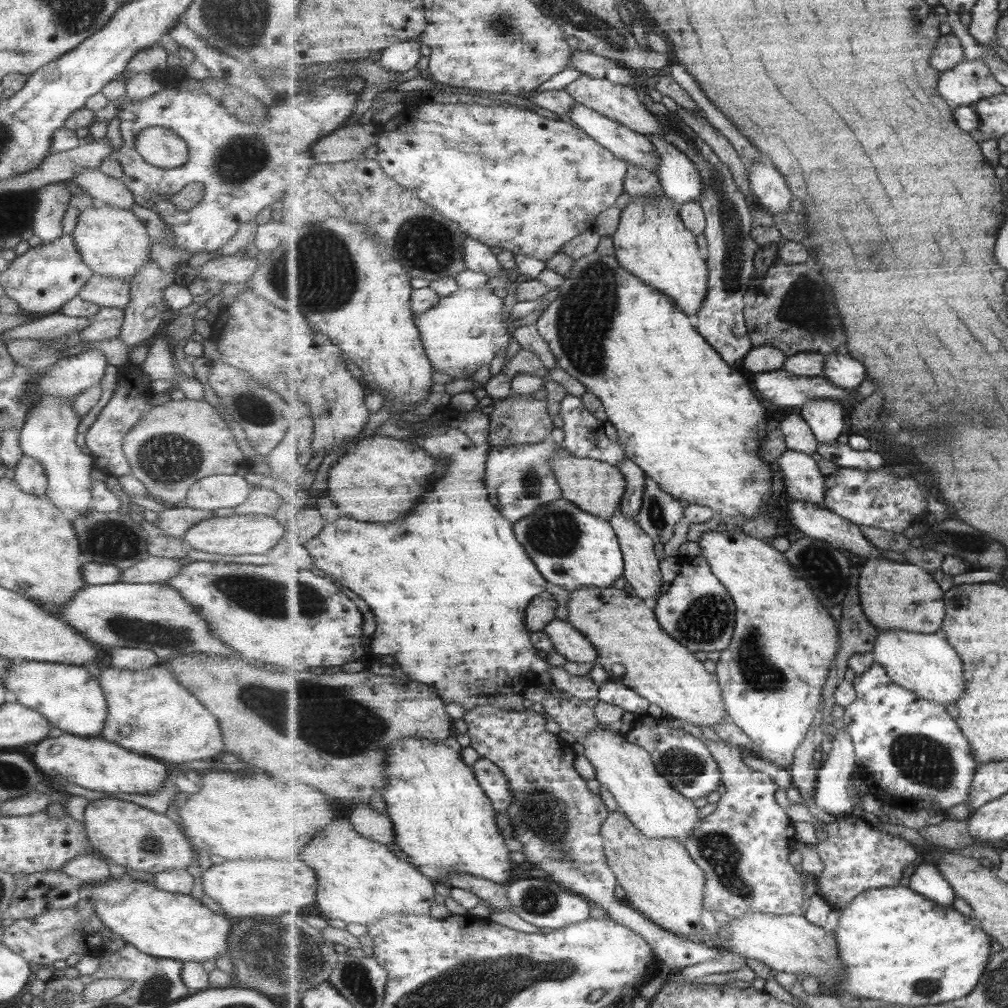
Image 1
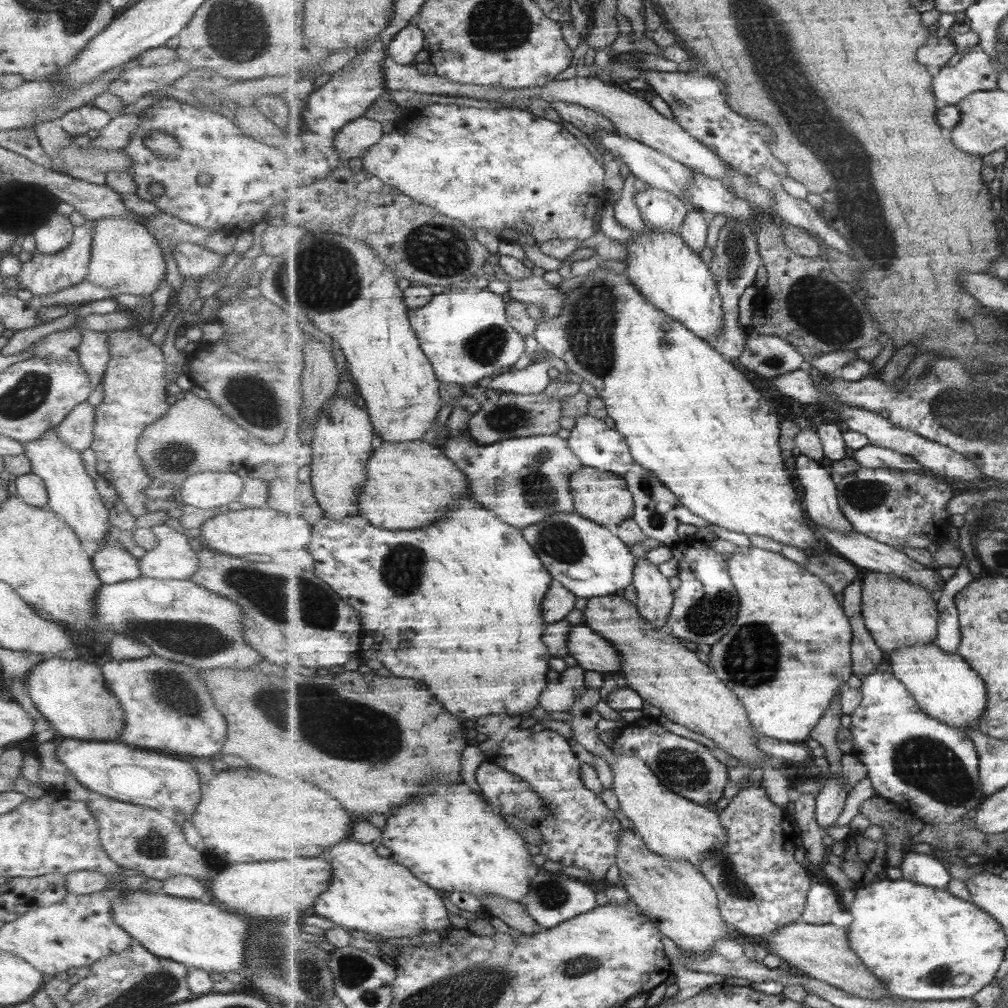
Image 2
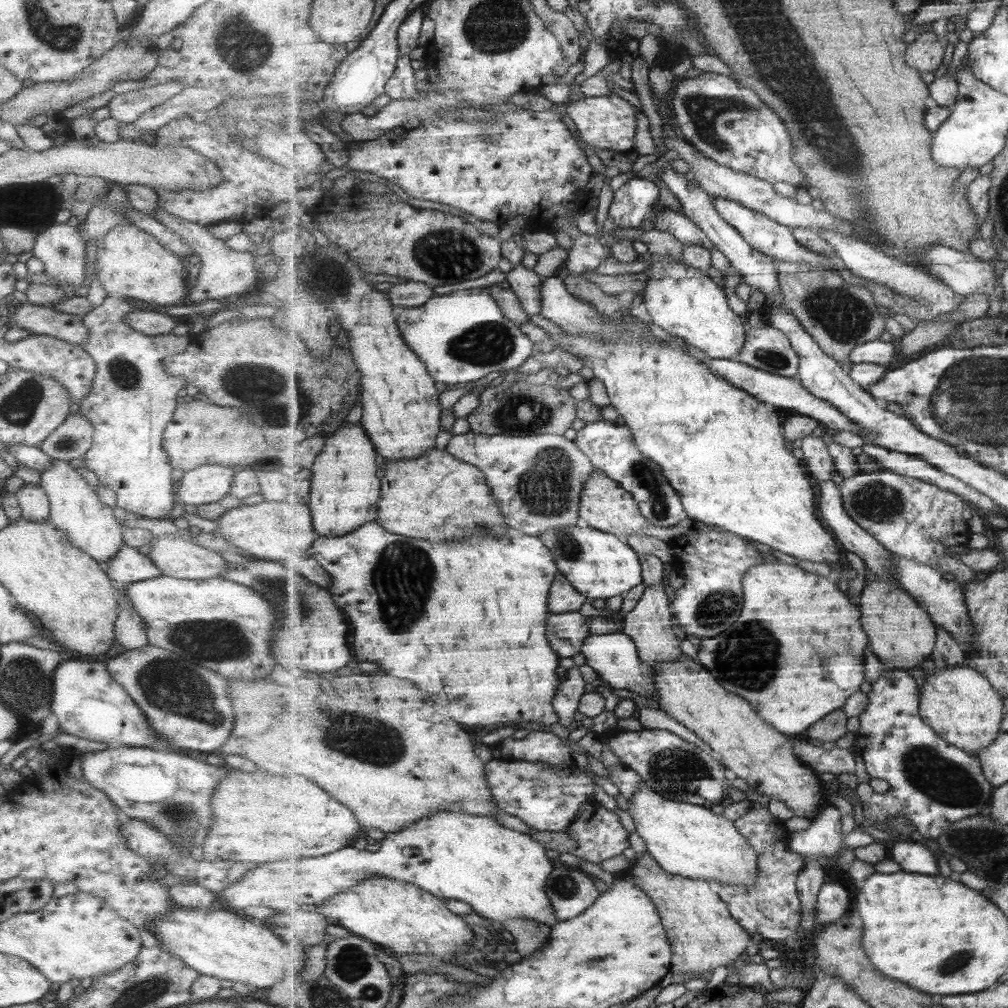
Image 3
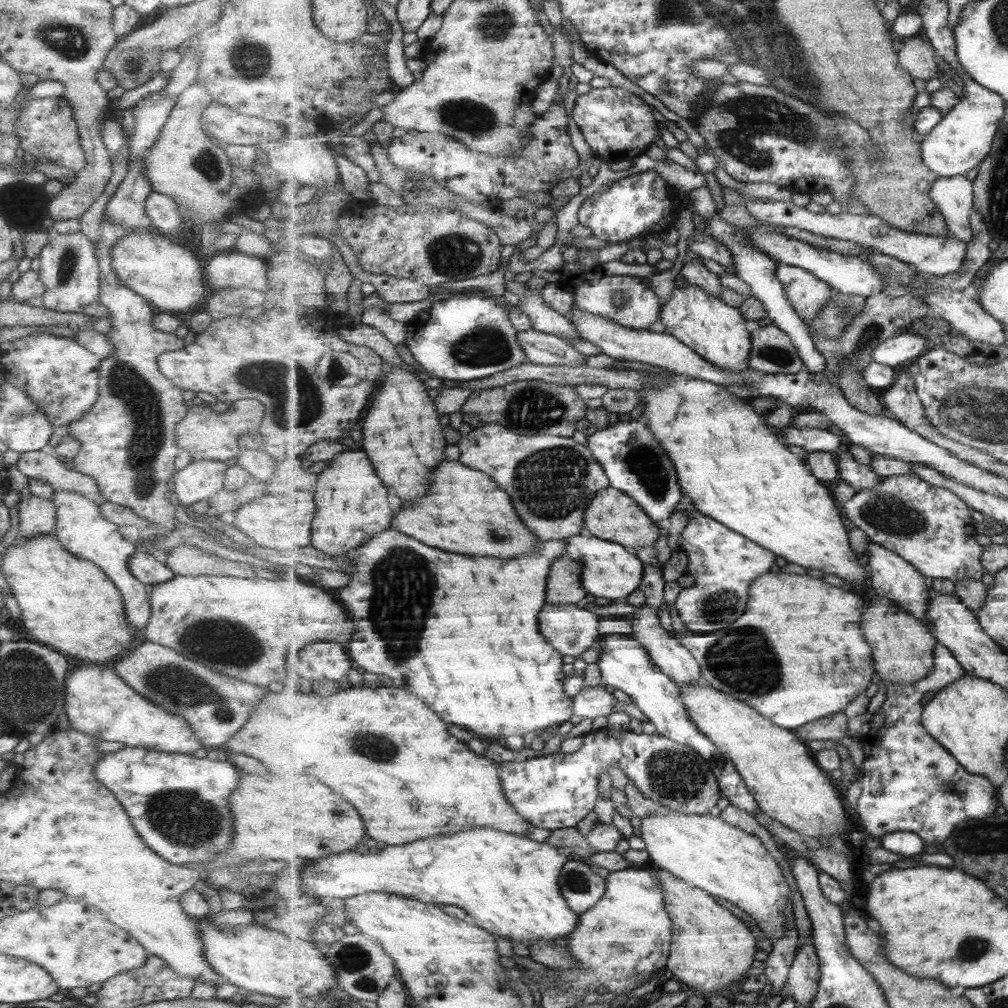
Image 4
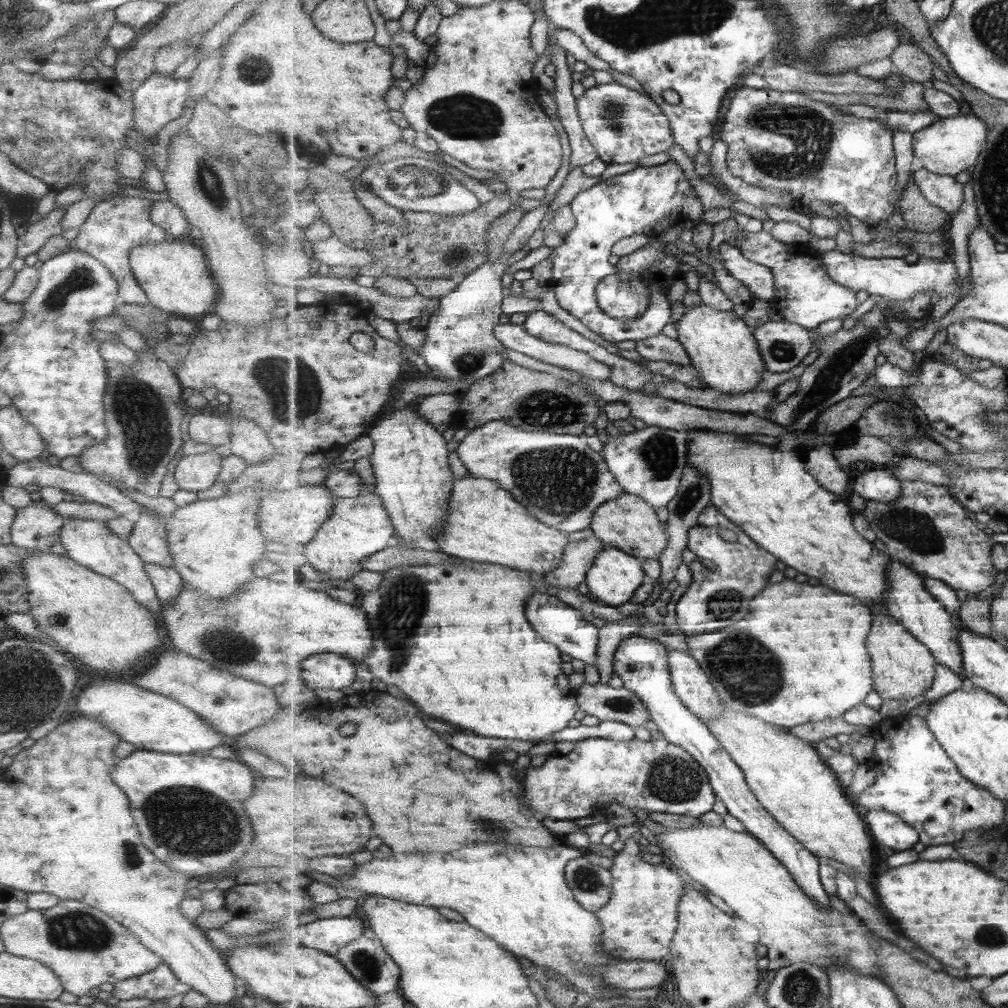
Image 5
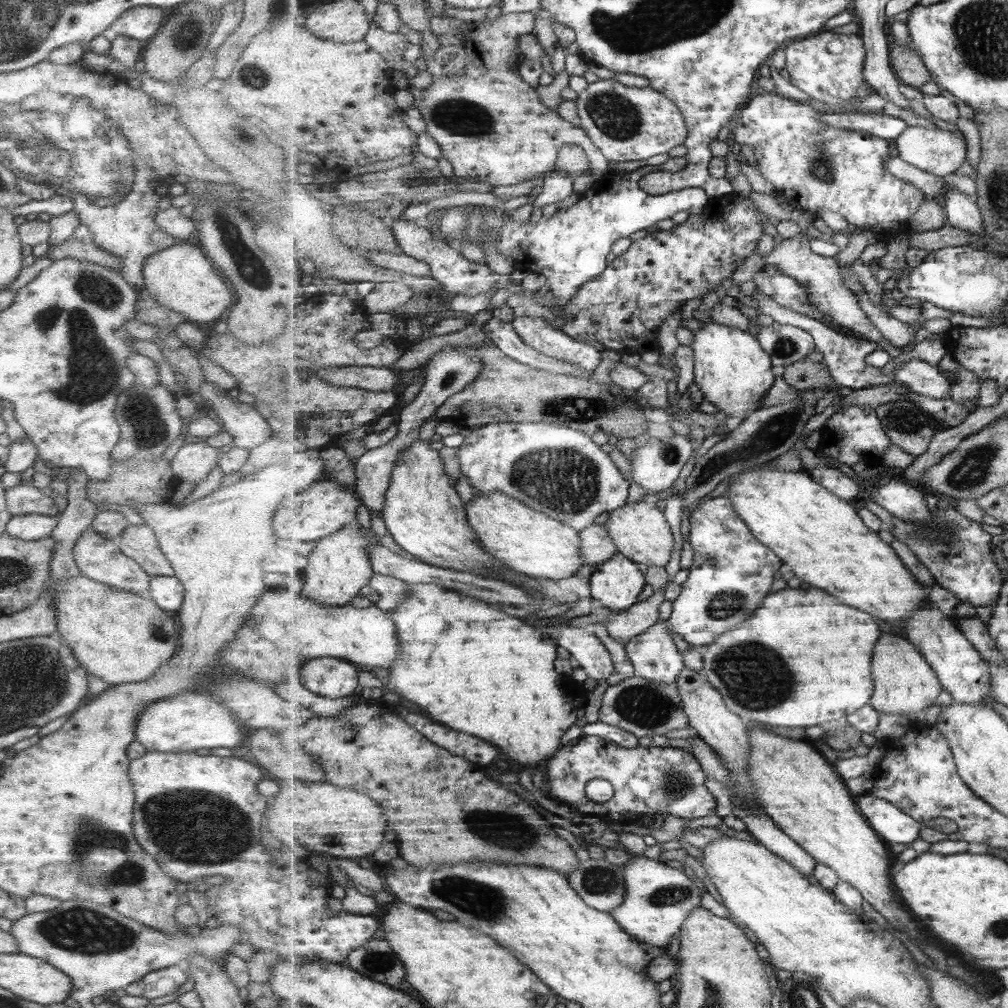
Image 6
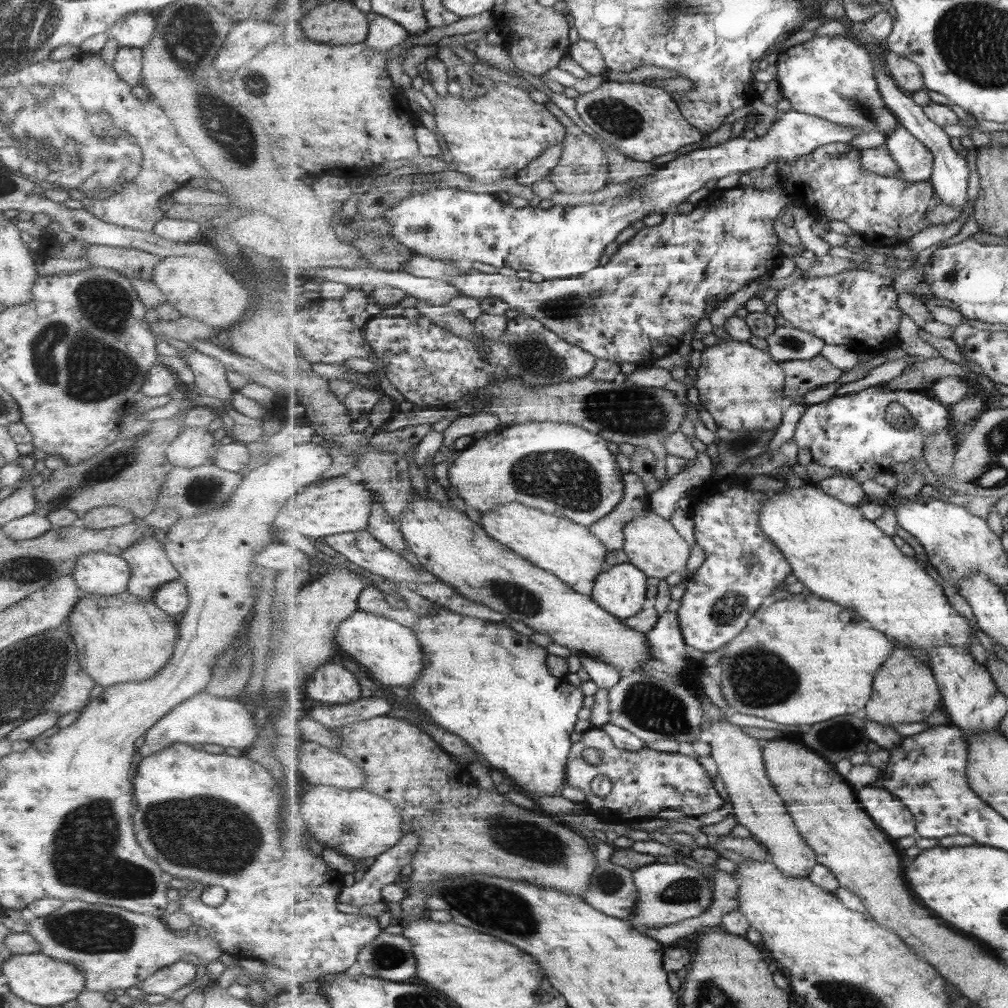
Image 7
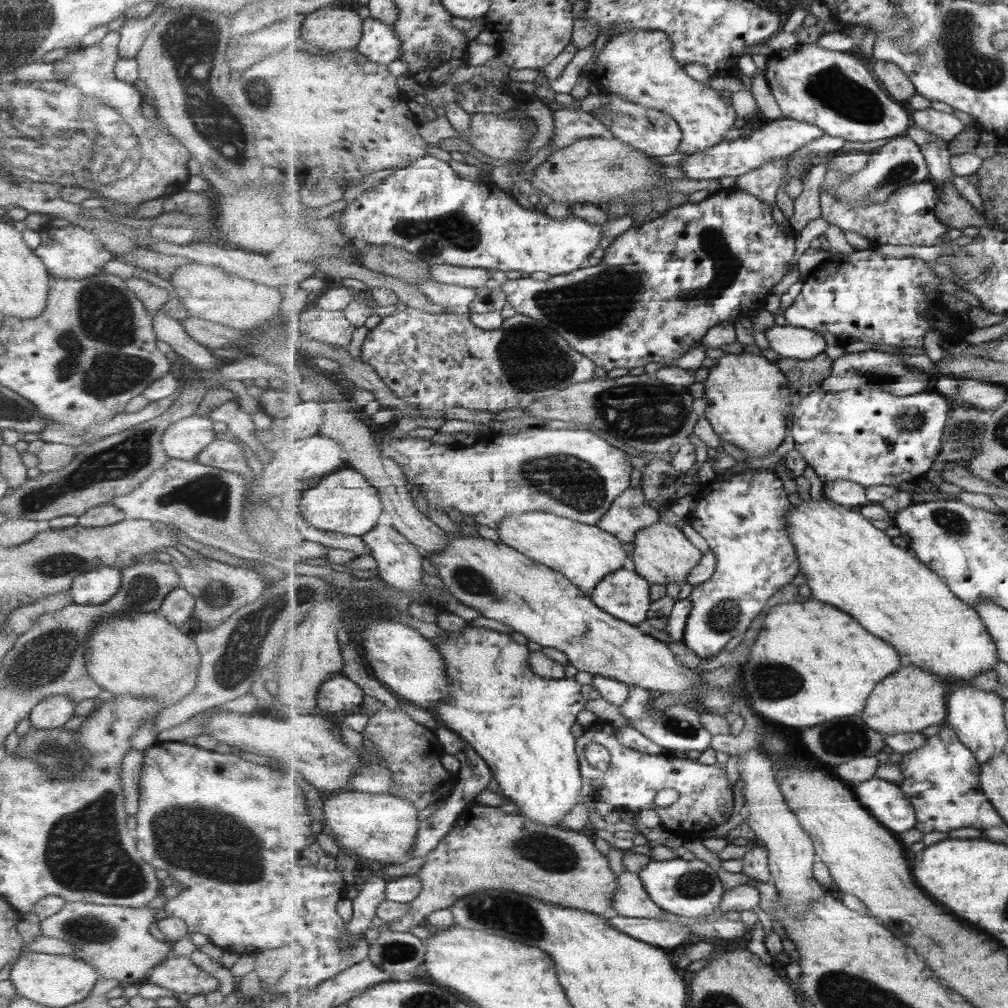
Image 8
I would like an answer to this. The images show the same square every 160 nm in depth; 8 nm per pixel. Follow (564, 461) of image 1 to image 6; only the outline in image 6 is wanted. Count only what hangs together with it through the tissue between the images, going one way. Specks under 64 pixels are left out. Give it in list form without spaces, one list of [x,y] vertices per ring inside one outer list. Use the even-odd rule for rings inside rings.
[[[647,494],[642,501],[625,505],[619,510],[610,513],[607,520],[607,528],[615,541],[619,552],[634,560],[639,566],[663,566],[667,567],[669,560],[673,558],[675,550],[675,536],[673,528],[665,518],[665,512],[657,508],[659,494]]]

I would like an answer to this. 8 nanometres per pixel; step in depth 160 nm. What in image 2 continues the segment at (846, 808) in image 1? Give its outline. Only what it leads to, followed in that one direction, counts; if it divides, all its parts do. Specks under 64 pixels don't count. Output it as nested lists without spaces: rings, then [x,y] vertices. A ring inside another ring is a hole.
[[[827,773],[826,775],[824,787],[816,795],[816,819],[827,831],[829,826],[837,824],[849,793],[841,787],[843,784],[839,781],[839,777],[835,778]]]

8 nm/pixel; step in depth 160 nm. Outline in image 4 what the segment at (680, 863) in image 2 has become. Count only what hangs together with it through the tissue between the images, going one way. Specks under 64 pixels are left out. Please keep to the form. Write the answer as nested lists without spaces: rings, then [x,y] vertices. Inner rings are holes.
[[[661,868],[656,871],[661,886],[664,888],[666,908],[674,922],[672,951],[667,966],[673,974],[673,979],[693,988],[703,998],[707,998],[711,994],[730,996],[728,995],[729,988],[735,982],[740,982],[749,975],[749,969],[755,960],[755,952],[758,951],[757,938],[753,936],[747,923],[721,906],[709,892],[693,886],[686,880],[677,878],[672,872]]]

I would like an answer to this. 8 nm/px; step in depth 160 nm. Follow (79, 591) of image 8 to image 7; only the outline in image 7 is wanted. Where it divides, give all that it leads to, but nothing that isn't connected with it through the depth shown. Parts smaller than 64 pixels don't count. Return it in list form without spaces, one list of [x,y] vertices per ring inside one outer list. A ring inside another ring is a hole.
[[[90,552],[77,557],[73,567],[73,581],[83,596],[114,596],[126,592],[129,584],[129,567],[117,555]]]

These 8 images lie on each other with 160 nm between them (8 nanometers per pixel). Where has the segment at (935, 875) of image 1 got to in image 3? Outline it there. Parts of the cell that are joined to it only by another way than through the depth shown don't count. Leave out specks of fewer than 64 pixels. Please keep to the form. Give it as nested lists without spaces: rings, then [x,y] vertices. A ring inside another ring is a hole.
[[[892,840],[891,858],[901,864],[901,870],[907,872],[919,872],[919,874],[939,874],[939,862],[937,856],[927,846],[914,840]]]

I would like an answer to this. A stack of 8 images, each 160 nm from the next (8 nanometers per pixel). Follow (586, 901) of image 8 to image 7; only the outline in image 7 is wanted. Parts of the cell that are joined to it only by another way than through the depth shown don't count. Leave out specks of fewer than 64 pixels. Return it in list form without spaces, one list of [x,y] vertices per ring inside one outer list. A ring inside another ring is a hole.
[[[387,714],[331,730],[344,739],[338,752],[351,758],[366,772],[368,782],[364,789],[397,804],[403,810],[405,824],[413,824],[415,832],[420,836],[419,849],[415,858],[412,858],[413,871],[410,875],[417,887],[409,890],[407,898],[400,902],[402,917],[424,918],[430,910],[427,902],[430,895],[429,882],[436,882],[446,876],[505,876],[582,898],[590,889],[592,874],[601,861],[597,860],[593,844],[587,838],[547,813],[541,815],[511,803],[499,791],[479,789],[477,781],[469,775],[466,767],[457,764],[453,756],[433,740],[427,731],[409,722],[409,718]]]

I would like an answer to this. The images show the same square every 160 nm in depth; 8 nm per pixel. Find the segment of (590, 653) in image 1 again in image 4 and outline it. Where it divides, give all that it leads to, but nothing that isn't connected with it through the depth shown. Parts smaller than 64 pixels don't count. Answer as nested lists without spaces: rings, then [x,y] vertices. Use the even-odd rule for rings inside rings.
[[[611,634],[603,638],[601,648],[602,653],[597,664],[600,668],[602,683],[625,692],[647,720],[657,728],[657,733],[690,746],[703,756],[711,764],[712,771],[716,773],[719,780],[721,792],[730,804],[746,810],[753,817],[757,816],[757,810],[761,809],[760,804],[749,790],[736,764],[693,722],[687,712],[687,706],[681,700],[682,687],[653,662],[647,649],[643,648],[643,644],[639,644],[629,635]]]

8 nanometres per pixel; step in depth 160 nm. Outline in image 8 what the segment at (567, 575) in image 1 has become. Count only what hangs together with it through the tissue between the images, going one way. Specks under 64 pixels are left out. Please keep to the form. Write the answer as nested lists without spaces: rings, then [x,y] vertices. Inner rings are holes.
[[[621,569],[609,574],[591,598],[605,612],[639,627],[652,607],[651,585],[636,570]]]

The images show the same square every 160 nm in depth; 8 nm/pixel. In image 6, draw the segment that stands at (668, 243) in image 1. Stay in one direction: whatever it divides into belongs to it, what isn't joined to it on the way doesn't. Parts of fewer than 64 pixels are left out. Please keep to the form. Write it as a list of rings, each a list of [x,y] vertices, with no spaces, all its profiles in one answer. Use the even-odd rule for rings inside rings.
[[[712,321],[704,322],[700,330],[695,330],[693,339],[693,382],[703,394],[704,401],[712,403],[715,409],[727,416],[743,420],[764,406],[764,400],[776,382],[778,370],[772,364],[771,354],[761,346],[757,337],[744,329]]]

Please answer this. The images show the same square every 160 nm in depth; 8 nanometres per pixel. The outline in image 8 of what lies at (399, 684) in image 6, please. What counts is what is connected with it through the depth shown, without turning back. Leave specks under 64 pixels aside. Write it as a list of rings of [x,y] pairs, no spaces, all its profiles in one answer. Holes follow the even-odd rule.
[[[469,624],[469,627],[465,631],[449,632],[447,639],[439,639],[439,641],[433,641],[437,648],[442,652],[444,656],[447,672],[449,672],[449,678],[453,680],[451,684],[451,692],[453,696],[451,698],[444,699],[433,707],[432,714],[438,720],[438,723],[442,726],[450,728],[453,732],[456,732],[461,738],[464,738],[485,760],[486,764],[493,771],[493,776],[498,783],[499,790],[498,793],[503,797],[506,797],[506,802],[512,802],[518,807],[518,812],[523,814],[525,818],[530,818],[534,820],[537,824],[542,824],[543,826],[565,826],[563,818],[579,804],[582,802],[581,798],[581,788],[583,788],[583,778],[579,756],[576,753],[577,739],[571,728],[576,723],[577,714],[581,710],[586,709],[588,704],[587,699],[585,699],[582,685],[577,682],[577,680],[572,678],[567,678],[563,681],[551,681],[538,674],[535,674],[531,667],[529,666],[528,660],[530,652],[527,646],[515,642],[509,634],[503,634],[503,632],[497,632],[497,630],[491,630],[491,628],[479,628],[479,626],[473,626]]]

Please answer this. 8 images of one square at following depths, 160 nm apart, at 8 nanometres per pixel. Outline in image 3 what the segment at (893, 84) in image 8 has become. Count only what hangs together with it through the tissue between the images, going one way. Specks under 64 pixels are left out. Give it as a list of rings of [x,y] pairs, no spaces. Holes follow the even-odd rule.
[[[930,29],[921,33],[909,46],[907,56],[913,68],[924,72],[935,72],[945,58],[945,40]]]

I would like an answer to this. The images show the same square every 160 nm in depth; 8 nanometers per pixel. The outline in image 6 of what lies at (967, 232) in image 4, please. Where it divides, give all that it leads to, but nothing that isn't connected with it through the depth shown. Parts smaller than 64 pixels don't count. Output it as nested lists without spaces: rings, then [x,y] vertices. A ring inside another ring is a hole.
[[[896,153],[885,162],[885,165],[888,166],[889,172],[900,177],[901,180],[914,184],[917,188],[925,191],[928,200],[941,200],[946,191],[947,184],[941,176],[925,172],[924,170],[912,166],[898,157]]]

